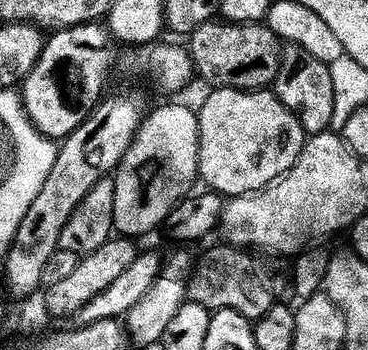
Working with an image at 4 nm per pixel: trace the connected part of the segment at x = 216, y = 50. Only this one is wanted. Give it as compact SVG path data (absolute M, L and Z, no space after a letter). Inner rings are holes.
M215 20L206 22L199 30L195 30L188 38L188 51L194 62L197 77L207 82L207 87L224 90L266 90L273 87L278 79L284 43L270 31L265 24L245 26L239 22Z

